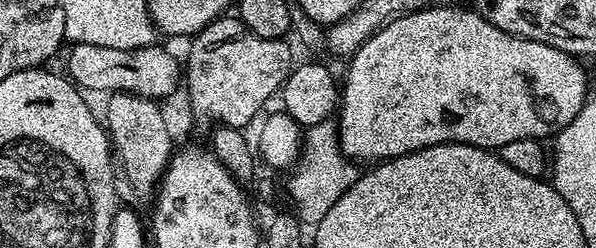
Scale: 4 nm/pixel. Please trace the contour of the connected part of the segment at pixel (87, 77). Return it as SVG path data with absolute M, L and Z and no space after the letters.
M74 43L69 51L69 71L67 75L78 88L89 91L116 93L127 91L131 95L141 95L144 99L162 101L182 82L183 67L165 47L150 45L138 51L127 49L107 49L99 45Z

